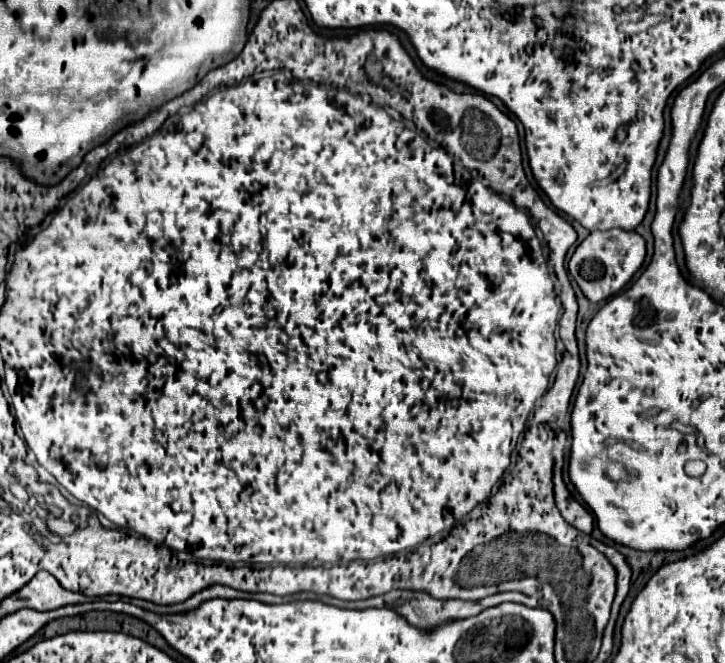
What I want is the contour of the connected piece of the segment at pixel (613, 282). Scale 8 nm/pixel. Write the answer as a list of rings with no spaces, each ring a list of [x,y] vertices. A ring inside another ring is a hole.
[[[626,229],[592,231],[576,247],[576,251],[568,263],[568,271],[580,285],[582,293],[590,301],[598,303],[598,301],[604,301],[604,299],[616,295],[618,291],[622,291],[628,285],[628,281],[632,279],[632,275],[642,267],[644,257],[646,257],[646,241],[636,231],[626,231]]]

